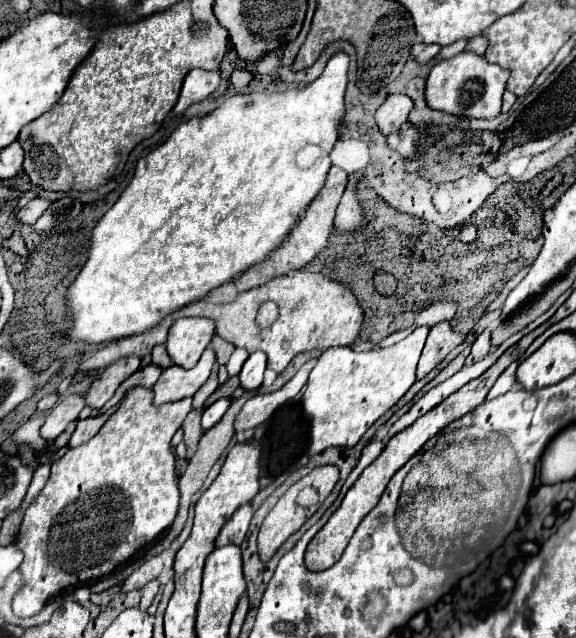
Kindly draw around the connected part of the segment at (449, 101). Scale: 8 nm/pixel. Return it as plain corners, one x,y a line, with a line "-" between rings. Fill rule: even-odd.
459,53
451,59
439,61
429,77
425,87
425,99
431,109
445,111
457,117
467,119
495,119
501,113
501,95
505,91
507,71
499,65
489,63
483,55
475,53

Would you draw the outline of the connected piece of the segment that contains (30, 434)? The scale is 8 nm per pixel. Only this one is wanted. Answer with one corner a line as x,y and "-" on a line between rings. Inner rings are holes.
33,415
23,427
19,427
13,435
13,441
19,446
20,444
28,444
35,449
35,451
45,451
47,443
39,437
39,429
43,425
45,417
43,415

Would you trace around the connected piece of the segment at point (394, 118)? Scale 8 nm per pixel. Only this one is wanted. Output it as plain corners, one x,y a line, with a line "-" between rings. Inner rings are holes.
403,93
389,95
385,99
385,103
375,113
375,121
377,121
379,131
385,137
399,131
401,125
407,123
407,115
409,115
411,107
413,107
413,101
407,95
403,95

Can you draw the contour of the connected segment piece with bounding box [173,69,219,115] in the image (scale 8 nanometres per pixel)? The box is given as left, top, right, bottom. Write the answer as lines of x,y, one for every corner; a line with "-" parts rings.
193,69
187,73
179,101
175,105
175,113
183,113
191,103
203,101
207,95
211,95
219,87
219,71
203,71
203,69

